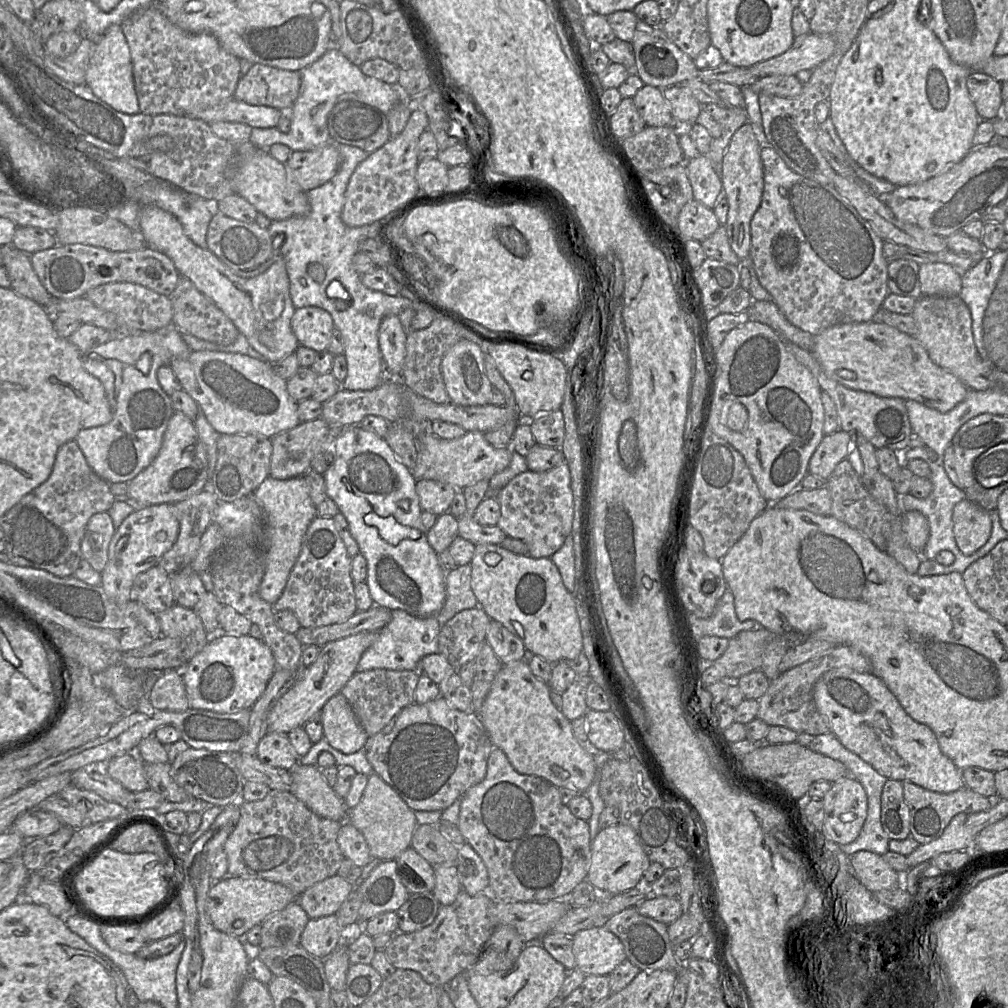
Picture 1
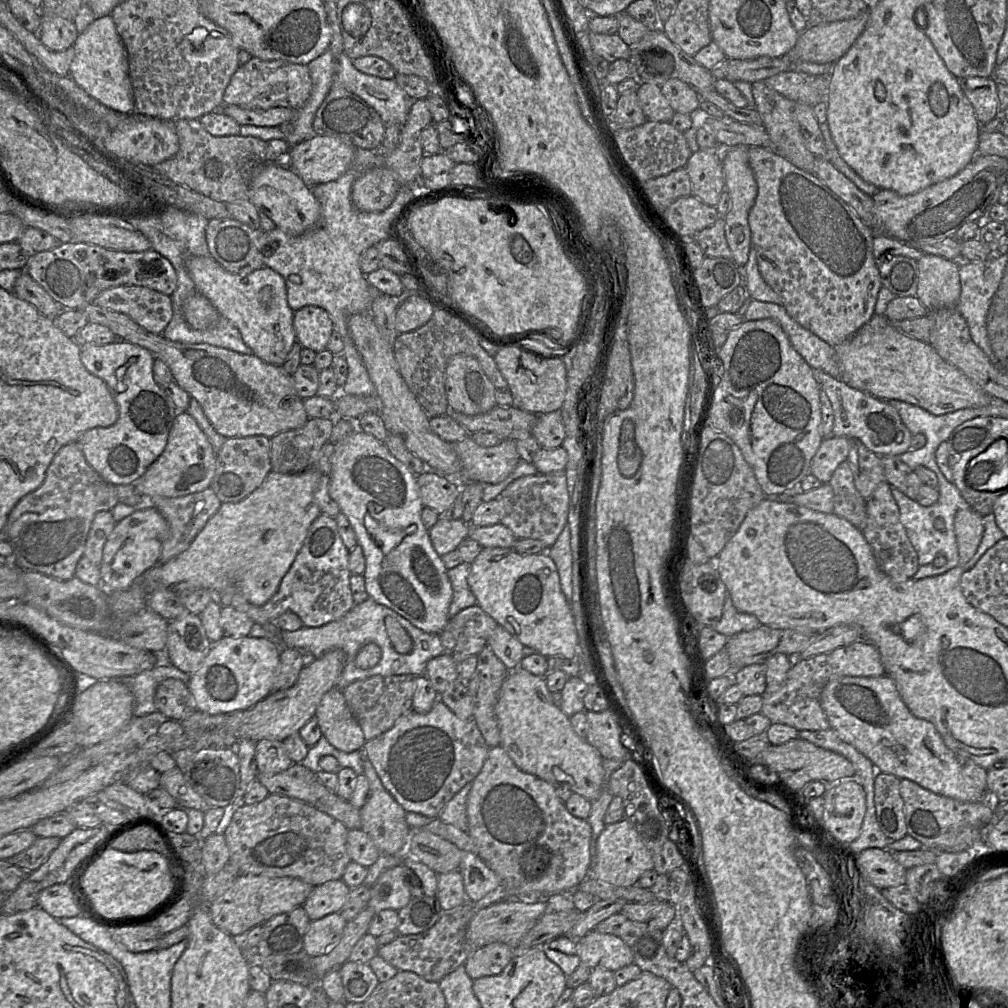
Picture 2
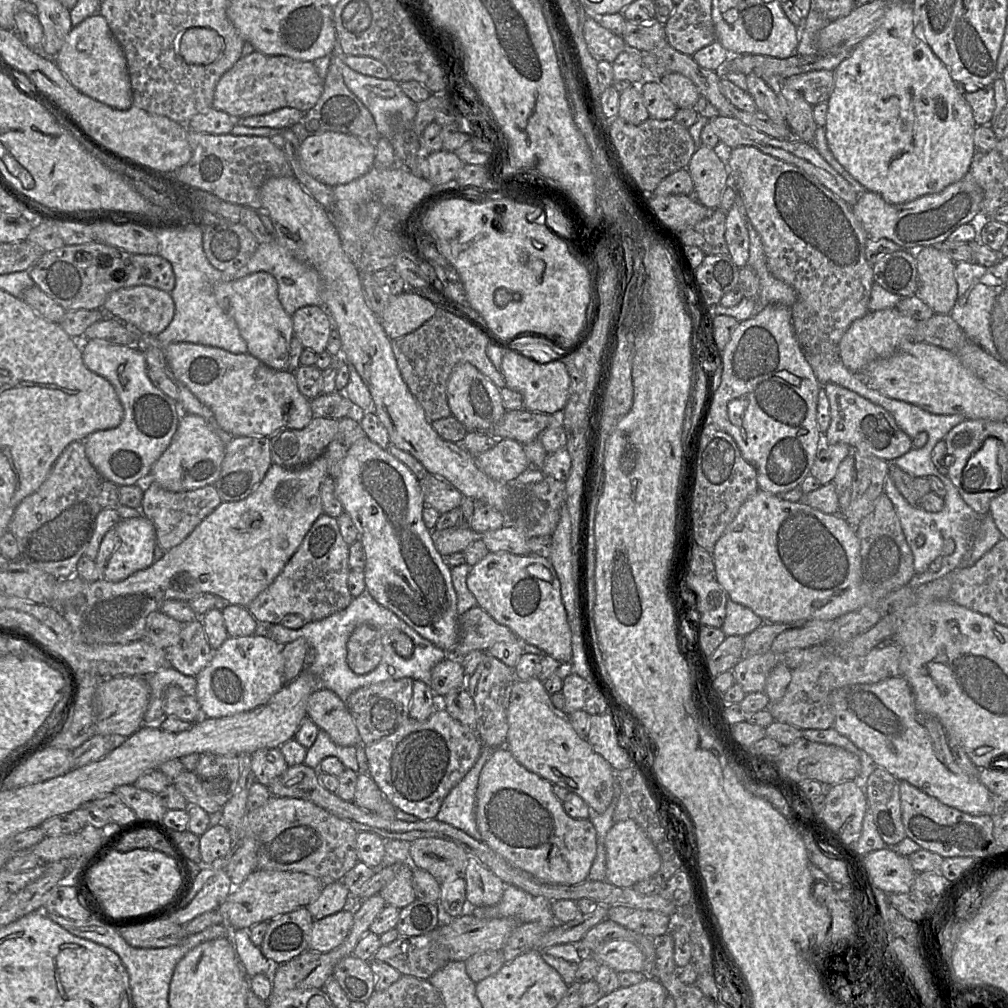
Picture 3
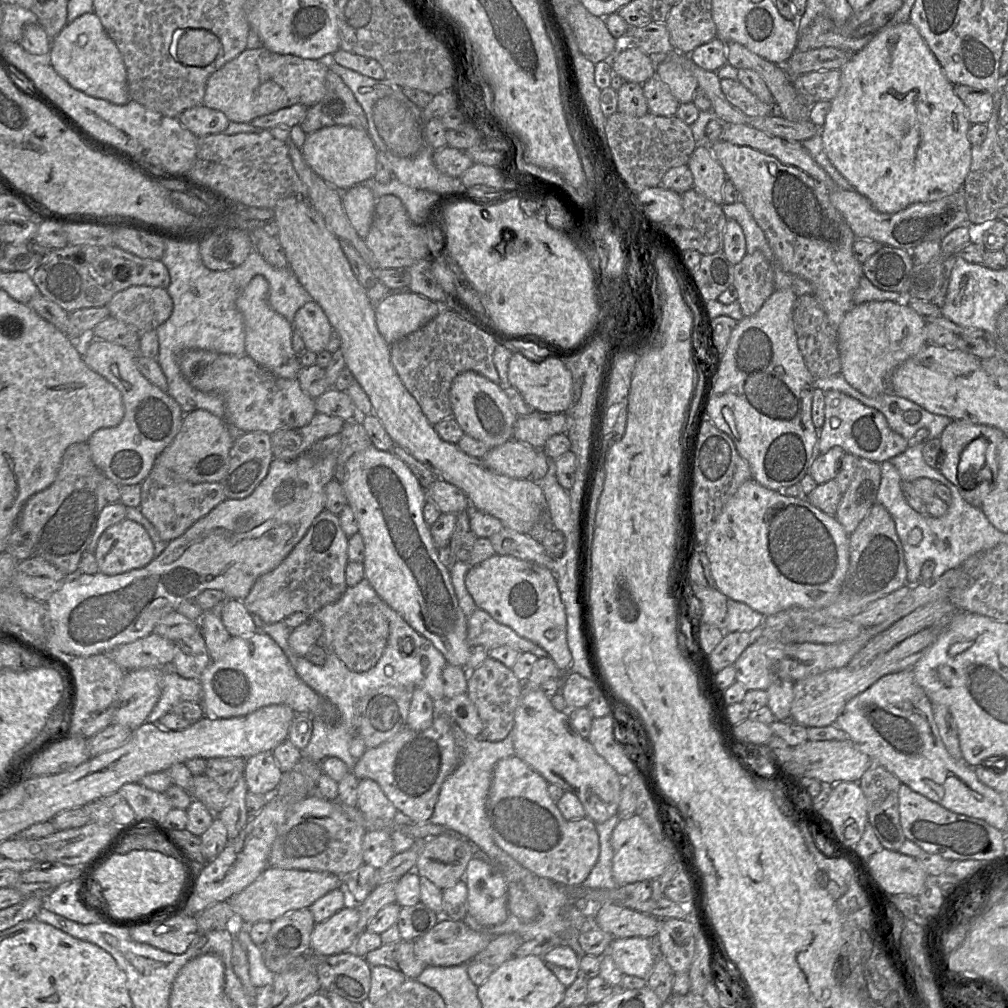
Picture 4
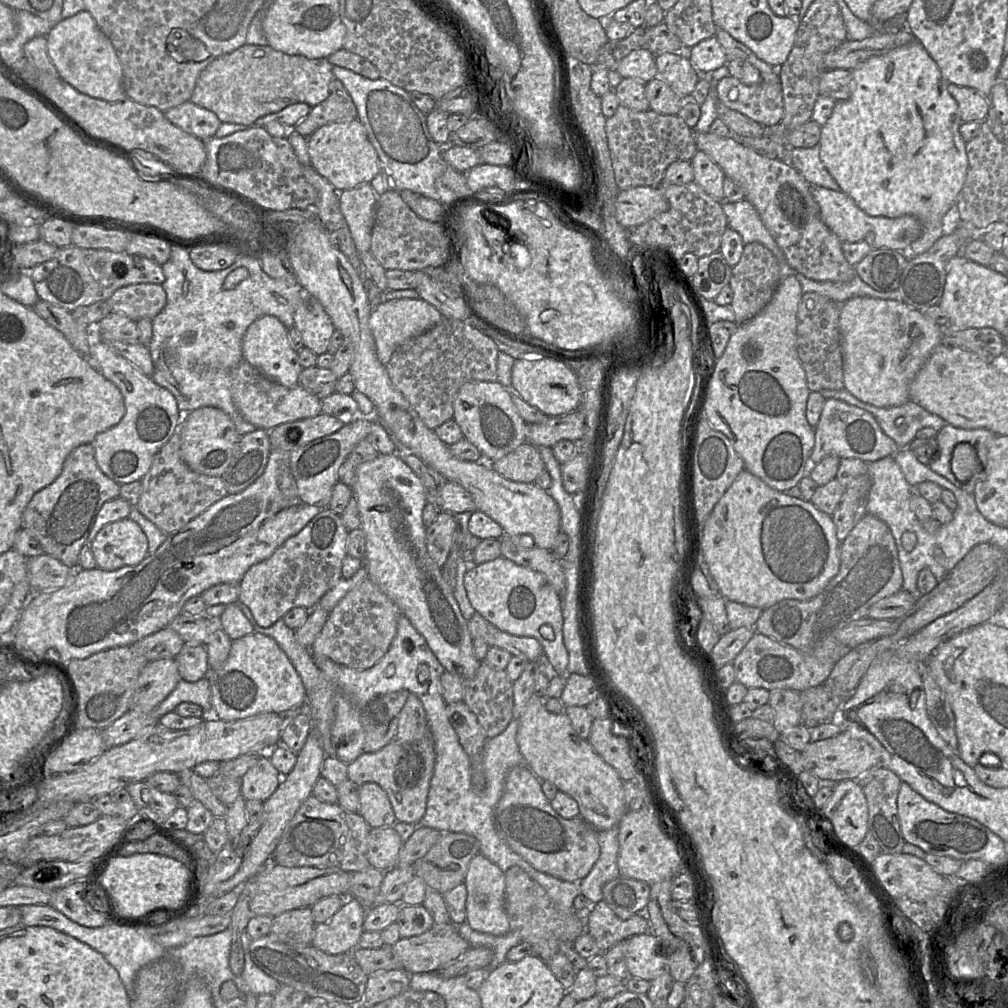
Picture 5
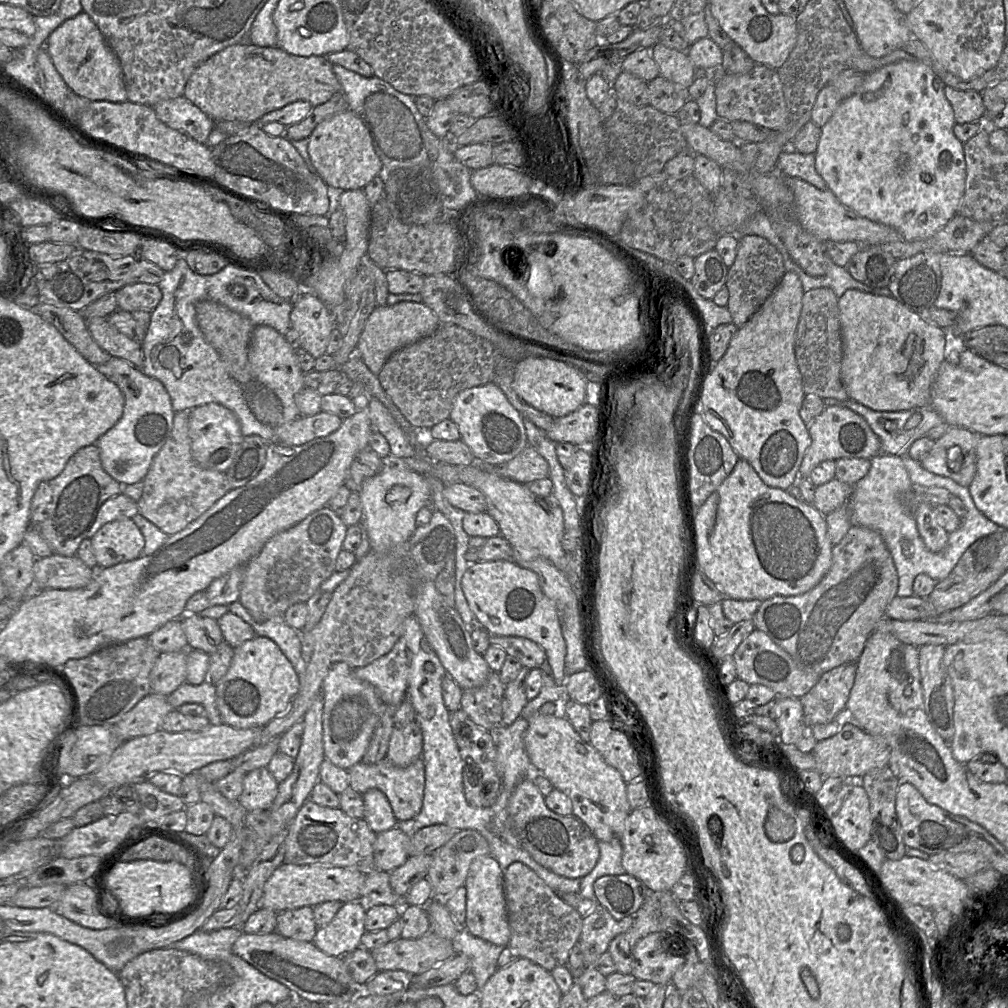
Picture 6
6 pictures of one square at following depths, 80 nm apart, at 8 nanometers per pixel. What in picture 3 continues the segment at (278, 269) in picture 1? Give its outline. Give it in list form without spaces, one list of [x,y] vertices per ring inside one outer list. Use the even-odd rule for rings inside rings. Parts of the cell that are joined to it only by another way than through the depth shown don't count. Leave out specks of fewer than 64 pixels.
[[[260,271],[236,280],[217,282],[214,285],[214,295],[223,310],[235,320],[247,344],[247,353],[274,370],[288,370],[290,345],[294,335],[293,321],[279,301],[275,277]]]

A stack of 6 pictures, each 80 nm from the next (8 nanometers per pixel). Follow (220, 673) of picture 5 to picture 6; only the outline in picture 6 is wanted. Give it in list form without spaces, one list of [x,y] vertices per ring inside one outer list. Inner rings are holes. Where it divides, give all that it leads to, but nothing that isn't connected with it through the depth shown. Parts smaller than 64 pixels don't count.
[[[256,636],[234,648],[229,670],[215,687],[224,724],[238,729],[263,728],[288,709],[299,691],[299,677],[274,641]]]

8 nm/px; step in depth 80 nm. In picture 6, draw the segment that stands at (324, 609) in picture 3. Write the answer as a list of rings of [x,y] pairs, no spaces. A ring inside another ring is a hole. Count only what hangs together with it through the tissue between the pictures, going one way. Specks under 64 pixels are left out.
[[[329,506],[273,536],[261,552],[245,565],[239,601],[258,622],[283,616],[294,604],[307,601],[336,570],[336,559],[343,549],[347,526]]]

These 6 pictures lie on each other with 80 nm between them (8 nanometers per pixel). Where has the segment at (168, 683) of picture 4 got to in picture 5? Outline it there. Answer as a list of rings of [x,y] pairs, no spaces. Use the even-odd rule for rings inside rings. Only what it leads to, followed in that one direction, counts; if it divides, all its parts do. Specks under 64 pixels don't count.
[[[207,677],[197,682],[180,680],[169,696],[155,709],[158,718],[173,712],[181,703],[194,703],[201,706],[210,715],[212,709],[211,686]]]

